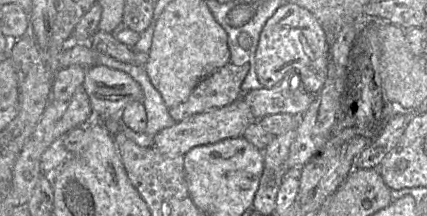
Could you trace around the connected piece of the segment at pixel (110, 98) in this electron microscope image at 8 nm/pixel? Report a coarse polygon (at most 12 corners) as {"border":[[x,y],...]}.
{"border":[[87,68],[82,86],[95,117],[120,118],[143,100],[130,75]]}

